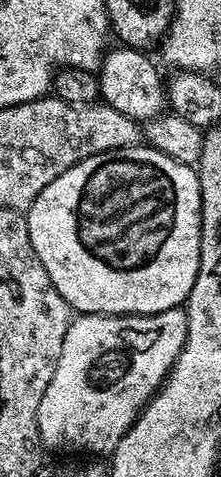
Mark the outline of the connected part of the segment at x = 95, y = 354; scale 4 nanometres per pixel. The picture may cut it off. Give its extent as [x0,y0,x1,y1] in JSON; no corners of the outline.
[38,309,188,456]

